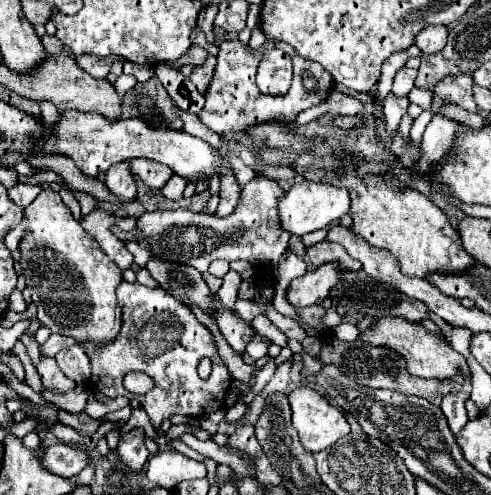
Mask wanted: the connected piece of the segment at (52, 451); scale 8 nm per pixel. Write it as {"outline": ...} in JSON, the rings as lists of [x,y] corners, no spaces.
{"outline":[[[57,442],[45,450],[43,466],[63,478],[77,476],[85,466],[89,466],[89,454],[75,446]]]}

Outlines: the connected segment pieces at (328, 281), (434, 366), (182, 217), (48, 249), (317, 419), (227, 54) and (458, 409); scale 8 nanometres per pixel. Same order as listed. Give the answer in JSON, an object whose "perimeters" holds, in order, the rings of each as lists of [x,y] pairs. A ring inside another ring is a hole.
{"perimeters":[[[[329,262],[327,266],[319,266],[317,270],[311,270],[305,276],[295,278],[289,284],[287,300],[293,306],[321,304],[327,298],[331,286],[339,282],[339,274],[343,274],[343,268]]],[[[385,316],[379,318],[377,324],[365,332],[361,332],[361,340],[373,344],[373,346],[387,346],[393,348],[395,352],[403,354],[407,360],[407,370],[411,376],[417,378],[451,378],[455,375],[461,375],[463,378],[469,378],[469,364],[467,360],[455,352],[443,336],[427,332],[421,324],[411,324],[405,318],[397,318],[397,316]]],[[[265,176],[255,178],[253,182],[249,182],[247,186],[243,186],[243,196],[241,202],[237,206],[237,210],[229,216],[229,218],[217,218],[217,216],[205,216],[205,214],[195,214],[189,210],[165,210],[165,212],[145,212],[139,218],[139,228],[143,230],[141,238],[151,238],[151,254],[163,260],[171,260],[171,262],[183,262],[189,264],[193,268],[197,268],[199,272],[207,272],[209,262],[223,258],[227,262],[233,260],[247,260],[251,264],[271,264],[275,266],[279,262],[279,258],[283,256],[283,252],[287,250],[287,242],[289,236],[287,230],[283,230],[279,226],[279,212],[277,212],[277,204],[279,198],[283,198],[285,190],[275,182],[269,180]]],[[[43,190],[25,208],[25,216],[31,226],[19,244],[21,266],[31,298],[37,304],[39,322],[55,334],[75,338],[77,344],[93,342],[95,346],[105,346],[113,342],[123,324],[121,306],[115,298],[123,272],[107,258],[97,240],[83,230],[79,220],[73,218],[57,192]]],[[[307,386],[295,388],[289,394],[289,404],[293,410],[293,428],[299,432],[299,440],[305,446],[305,450],[319,452],[319,450],[335,444],[339,438],[349,434],[349,422],[343,416],[343,412],[337,410],[335,406],[331,406],[319,392],[315,392]]],[[[225,40],[221,44],[219,54],[217,54],[217,66],[213,72],[213,80],[205,92],[205,106],[199,112],[199,120],[207,128],[211,128],[213,132],[217,132],[221,136],[233,136],[239,132],[247,132],[251,126],[259,126],[259,124],[267,124],[267,122],[279,122],[279,124],[293,122],[299,112],[323,102],[327,98],[327,92],[331,90],[331,86],[333,86],[331,74],[327,74],[321,64],[315,64],[311,60],[301,58],[289,44],[277,46],[277,42],[269,40],[259,50],[249,52],[249,48],[245,44],[241,44],[239,40]],[[273,48],[287,52],[293,60],[293,84],[291,84],[289,92],[281,94],[281,96],[267,96],[267,94],[259,92],[259,88],[255,84],[257,66],[263,60],[263,52],[273,50]],[[305,72],[309,72],[317,80],[317,90],[305,88],[305,84],[303,84]]],[[[447,394],[447,396],[443,396],[443,402],[441,402],[441,410],[443,410],[443,414],[449,422],[449,428],[455,436],[469,422],[467,410],[465,410],[465,400],[467,398],[469,398],[469,394]]]]}

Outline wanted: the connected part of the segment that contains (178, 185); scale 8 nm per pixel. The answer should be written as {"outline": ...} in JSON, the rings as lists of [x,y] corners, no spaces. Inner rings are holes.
{"outline":[[[175,176],[171,178],[171,182],[167,182],[163,188],[161,188],[161,194],[169,200],[181,200],[183,198],[183,190],[185,190],[187,182],[181,178],[181,176]]]}

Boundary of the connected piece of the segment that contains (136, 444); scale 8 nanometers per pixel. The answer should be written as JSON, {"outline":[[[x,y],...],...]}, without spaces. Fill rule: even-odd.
{"outline":[[[133,428],[125,436],[121,436],[119,446],[117,446],[121,462],[125,462],[135,472],[139,472],[149,458],[149,452],[143,444],[143,436],[145,436],[145,432],[141,428]]]}

